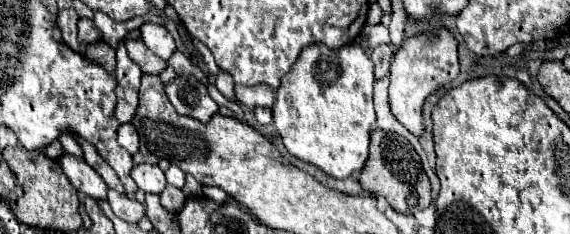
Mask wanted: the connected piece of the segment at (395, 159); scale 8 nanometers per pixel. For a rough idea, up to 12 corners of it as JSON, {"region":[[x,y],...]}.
{"region":[[394,132],[372,134],[360,184],[400,214],[432,202],[418,152]]}

